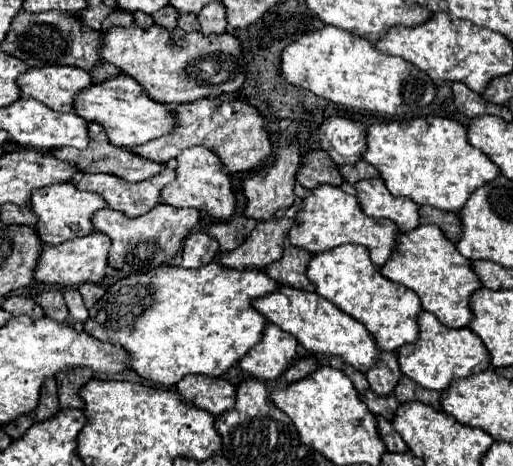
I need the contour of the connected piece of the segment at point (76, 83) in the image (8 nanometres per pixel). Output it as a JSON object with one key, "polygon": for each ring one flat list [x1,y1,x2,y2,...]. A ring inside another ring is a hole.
{"polygon":[[75,66,29,68,19,78,23,96,43,102,57,112,73,112,79,92,93,86,91,74]]}

